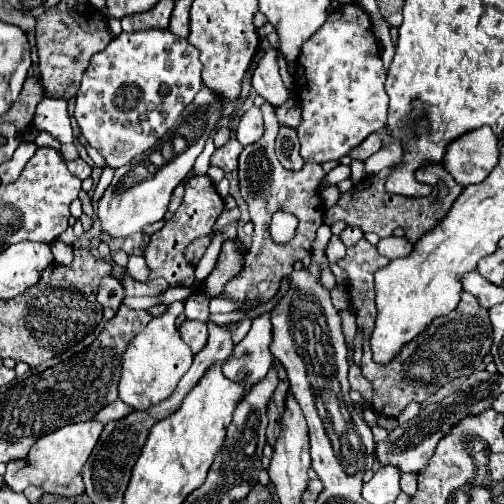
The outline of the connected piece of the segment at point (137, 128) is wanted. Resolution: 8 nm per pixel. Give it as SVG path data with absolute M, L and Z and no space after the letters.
M169 29L123 31L91 59L91 65L83 75L75 107L75 119L83 137L105 157L109 167L129 163L133 157L155 147L157 141L177 123L185 107L195 99L195 93L201 91L201 71L203 63L199 61L199 49L191 47L187 39L177 37Z

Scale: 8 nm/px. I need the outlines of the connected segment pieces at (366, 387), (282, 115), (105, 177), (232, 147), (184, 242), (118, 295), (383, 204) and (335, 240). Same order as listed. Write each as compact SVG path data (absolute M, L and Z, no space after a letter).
M353 361L349 362L348 380L351 389L358 391L371 405L373 388L371 383L362 375L361 369Z
M289 97L279 109L277 109L277 119L281 125L287 125L287 127L299 127L303 117L301 117L301 109L299 109L299 101L297 97Z
M104 168L100 180L94 190L94 195L91 197L91 205L94 206L98 200L102 197L105 189L110 185L114 172L116 169Z
M235 135L229 139L227 145L219 147L213 155L211 155L211 165L221 167L225 173L237 169L237 157L243 151L243 145L235 139Z
M195 175L187 181L185 185L185 197L183 197L183 203L179 205L177 213L173 215L173 219L169 219L165 223L165 227L157 233L151 235L151 241L149 245L145 247L145 261L151 269L151 279L157 279L157 277L163 277L171 287L175 285L185 285L185 287L191 287L193 285L193 265L189 265L183 257L183 251L185 247L195 241L197 237L201 235L211 235L213 231L213 223L215 219L221 215L223 211L223 199L217 195L215 191L215 185L213 181L207 177L207 175Z
M105 277L99 285L99 293L97 293L97 301L103 307L111 307L113 311L117 311L121 307L123 301L123 285L119 283L119 279L115 277Z
M383 169L375 175L367 175L359 185L355 185L351 191L343 193L339 203L331 209L327 209L327 217L325 223L335 223L335 221L345 221L347 225L359 227L363 231L373 231L379 237L389 237L393 233L395 227L403 227L405 229L405 237L407 241L415 243L421 235L425 235L427 231L435 229L441 219L449 213L451 205L455 203L455 199L461 195L463 187L443 169L443 181L449 187L449 195L445 199L441 199L439 203L431 203L431 197L403 197L403 195L393 195L385 189L385 179L391 173L391 169Z
M333 235L331 241L329 241L329 245L327 245L327 259L329 259L329 263L335 263L337 259L341 259L343 253L345 253L345 245L343 245L341 237Z

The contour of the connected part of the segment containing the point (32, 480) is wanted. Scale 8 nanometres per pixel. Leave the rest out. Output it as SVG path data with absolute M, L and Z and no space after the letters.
M91 419L85 423L71 423L53 433L47 433L33 445L31 453L25 459L7 463L5 483L15 493L21 493L29 485L35 485L35 487L43 489L43 493L51 493L51 495L65 495L65 497L81 495L83 493L81 469L83 469L87 457L91 455L91 451L95 449L101 433L103 433L103 423L99 423L97 419Z

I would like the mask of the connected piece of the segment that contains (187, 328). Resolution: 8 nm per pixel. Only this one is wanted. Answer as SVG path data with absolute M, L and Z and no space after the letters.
M185 321L181 325L181 337L193 353L199 353L207 341L207 325L201 321Z

